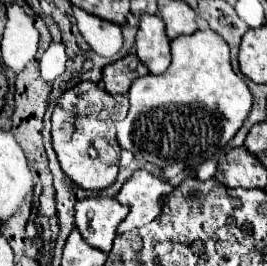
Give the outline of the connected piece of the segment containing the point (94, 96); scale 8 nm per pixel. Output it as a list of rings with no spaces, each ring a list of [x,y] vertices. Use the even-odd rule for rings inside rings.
[[[78,84],[68,88],[52,114],[52,146],[58,154],[62,172],[84,190],[102,190],[114,184],[118,174],[120,146],[116,140],[116,122],[128,112],[128,96],[108,94],[98,84]]]

